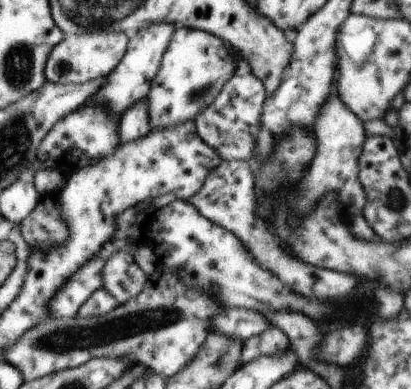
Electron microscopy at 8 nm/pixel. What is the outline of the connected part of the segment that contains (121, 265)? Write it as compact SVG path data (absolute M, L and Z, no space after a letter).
M128 252L111 255L103 265L103 287L118 303L125 304L134 299L148 281L148 275L138 267Z

